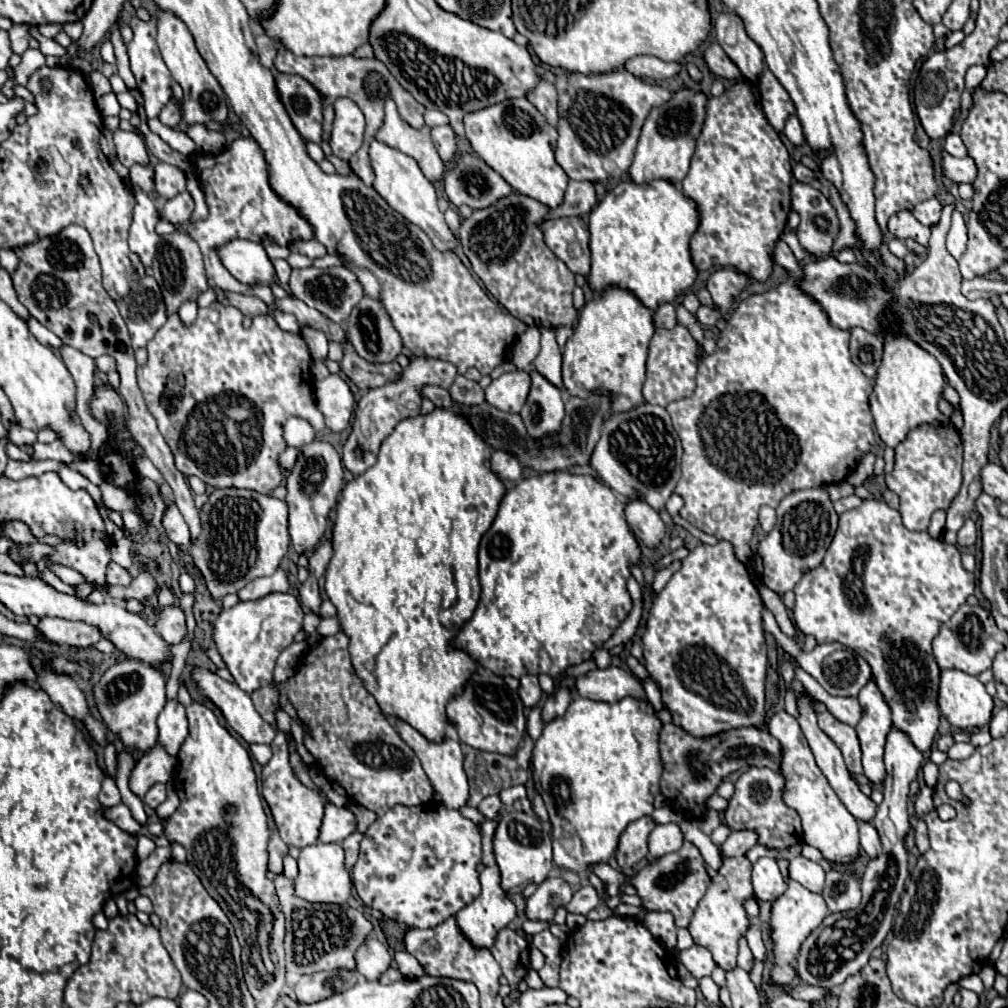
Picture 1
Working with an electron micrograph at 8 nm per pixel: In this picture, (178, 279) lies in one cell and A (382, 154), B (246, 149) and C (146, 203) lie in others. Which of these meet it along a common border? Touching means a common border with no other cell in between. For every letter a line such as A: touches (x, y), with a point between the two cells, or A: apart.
A: apart
B: touches (201, 254)
C: touches (155, 251)

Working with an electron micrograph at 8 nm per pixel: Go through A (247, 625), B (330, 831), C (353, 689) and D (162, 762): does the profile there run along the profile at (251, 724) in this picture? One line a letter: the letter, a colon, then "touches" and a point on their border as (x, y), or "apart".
A: touches (241, 688)
B: apart
C: touches (258, 712)
D: apart

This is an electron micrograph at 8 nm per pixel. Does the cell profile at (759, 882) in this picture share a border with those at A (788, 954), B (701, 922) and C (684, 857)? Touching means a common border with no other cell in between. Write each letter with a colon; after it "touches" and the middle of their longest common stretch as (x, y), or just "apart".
A: touches (784, 892)
B: touches (751, 881)
C: apart

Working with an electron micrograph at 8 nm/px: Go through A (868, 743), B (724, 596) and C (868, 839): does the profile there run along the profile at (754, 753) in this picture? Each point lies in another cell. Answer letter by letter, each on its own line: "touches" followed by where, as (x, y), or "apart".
A: apart
B: touches (716, 732)
C: apart

